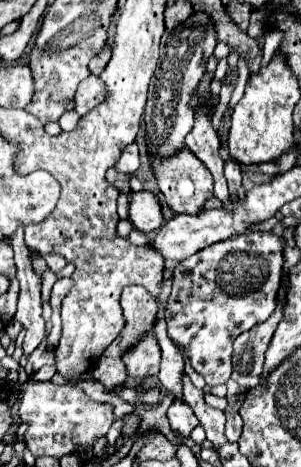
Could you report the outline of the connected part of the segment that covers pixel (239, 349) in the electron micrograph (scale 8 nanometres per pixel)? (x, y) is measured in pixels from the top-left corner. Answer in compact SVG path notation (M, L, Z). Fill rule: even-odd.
M278 303L272 317L260 327L254 327L254 331L246 331L234 341L234 355L232 365L234 373L232 379L246 389L252 389L260 383L260 371L264 365L264 351L268 349L268 343L272 339L272 331L276 331L276 323L282 319L282 305Z

